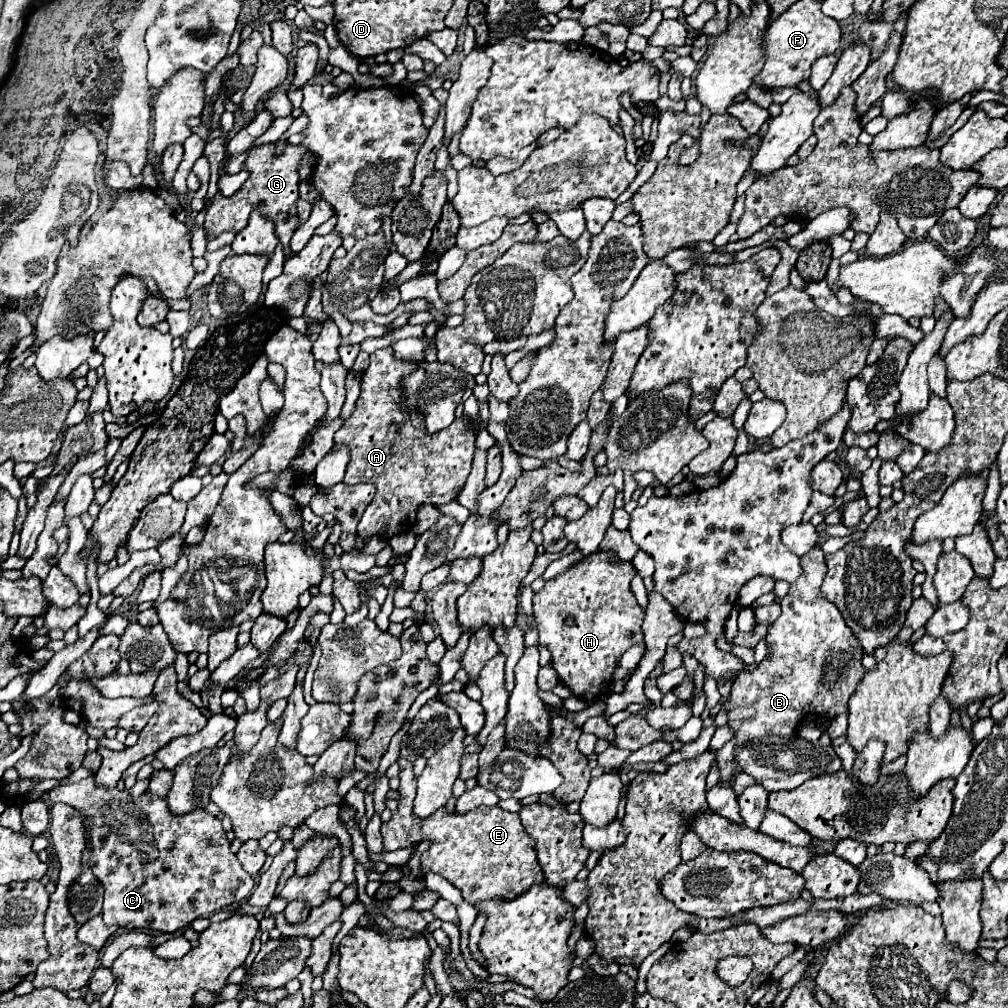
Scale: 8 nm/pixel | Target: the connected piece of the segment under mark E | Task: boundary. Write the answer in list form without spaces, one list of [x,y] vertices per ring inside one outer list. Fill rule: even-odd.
[[[399,758],[397,764],[399,764],[399,768],[401,768],[401,772],[399,772],[399,780],[401,780],[401,784],[399,784],[399,790],[397,790],[397,792],[399,792],[399,798],[397,798],[397,810],[395,810],[395,814],[391,816],[389,822],[383,822],[383,824],[381,824],[383,848],[385,848],[387,852],[399,850],[399,848],[417,846],[417,844],[421,844],[423,840],[429,840],[429,842],[431,842],[429,850],[425,850],[425,852],[421,854],[421,878],[425,878],[427,872],[435,872],[435,874],[443,876],[445,880],[449,880],[457,890],[461,890],[461,894],[463,894],[465,900],[473,900],[473,902],[475,902],[475,900],[493,900],[493,898],[495,898],[495,900],[513,900],[515,896],[519,896],[521,892],[525,892],[525,890],[521,890],[521,888],[531,888],[533,884],[543,882],[543,872],[541,872],[541,866],[539,866],[539,862],[537,862],[537,854],[535,854],[535,840],[529,838],[529,834],[525,832],[525,828],[523,828],[523,824],[521,824],[521,820],[519,820],[519,814],[505,812],[505,810],[501,810],[499,806],[477,806],[475,810],[465,812],[465,814],[459,814],[459,812],[447,812],[447,808],[441,808],[441,810],[437,810],[433,816],[417,818],[417,816],[413,816],[413,798],[415,798],[415,784],[417,784],[417,778],[413,776],[413,764],[411,764],[409,760],[403,760],[403,758]]]

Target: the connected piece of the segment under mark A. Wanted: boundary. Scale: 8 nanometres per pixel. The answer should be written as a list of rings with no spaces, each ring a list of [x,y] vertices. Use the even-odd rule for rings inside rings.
[[[381,348],[371,354],[371,366],[363,372],[363,382],[361,382],[361,396],[355,404],[353,414],[349,420],[335,432],[335,444],[347,444],[351,448],[351,462],[345,472],[345,484],[361,484],[361,482],[371,482],[377,488],[377,496],[373,504],[367,506],[359,520],[359,536],[369,540],[371,536],[385,536],[391,538],[395,534],[401,534],[409,530],[411,524],[415,524],[415,514],[417,508],[423,504],[447,504],[455,500],[457,488],[465,484],[469,470],[471,470],[471,460],[475,452],[475,436],[463,428],[463,420],[455,420],[449,430],[441,430],[437,434],[427,434],[425,428],[421,426],[421,416],[413,410],[403,410],[403,398],[401,398],[401,388],[399,380],[413,372],[417,364],[411,362],[399,362],[393,356],[391,348]]]

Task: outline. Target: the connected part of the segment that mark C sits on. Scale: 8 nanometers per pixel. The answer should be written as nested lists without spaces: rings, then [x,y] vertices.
[[[85,778],[73,784],[63,784],[49,790],[51,802],[63,802],[75,808],[85,826],[85,838],[91,846],[89,866],[95,878],[105,888],[103,902],[103,920],[105,924],[115,924],[125,928],[127,924],[139,930],[151,932],[177,932],[191,924],[195,918],[209,918],[213,912],[219,912],[227,906],[241,904],[249,898],[255,882],[241,868],[235,854],[229,850],[227,834],[221,828],[221,820],[207,814],[203,808],[197,812],[171,816],[165,798],[143,792],[137,800],[129,790],[119,788],[101,788],[93,778]]]

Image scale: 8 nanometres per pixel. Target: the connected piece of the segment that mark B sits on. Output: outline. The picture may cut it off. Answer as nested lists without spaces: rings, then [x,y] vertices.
[[[809,550],[801,558],[801,570],[801,578],[789,586],[787,596],[779,602],[783,614],[767,634],[767,646],[773,650],[771,656],[753,672],[741,672],[733,682],[731,700],[725,708],[729,710],[729,726],[733,726],[735,738],[717,750],[721,782],[731,782],[731,776],[739,774],[739,768],[731,760],[737,746],[745,746],[767,734],[793,736],[805,722],[827,724],[847,712],[847,702],[865,674],[861,664],[863,648],[847,628],[841,612],[819,590],[827,572],[823,550]]]

